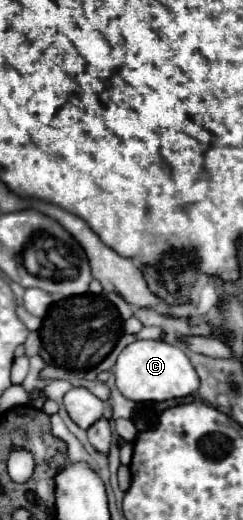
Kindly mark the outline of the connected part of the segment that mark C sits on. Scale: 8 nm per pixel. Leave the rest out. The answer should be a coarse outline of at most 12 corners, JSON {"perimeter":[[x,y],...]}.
{"perimeter":[[135,340],[113,366],[133,402],[195,394],[199,376],[185,352]]}

